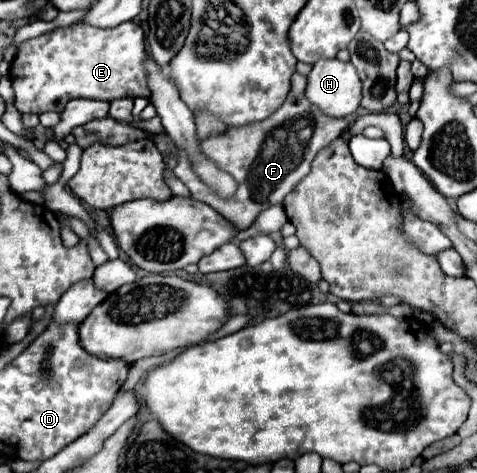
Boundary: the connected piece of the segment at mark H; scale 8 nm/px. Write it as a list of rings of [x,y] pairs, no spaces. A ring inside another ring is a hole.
[[[319,60],[307,76],[305,98],[331,118],[355,114],[361,102],[361,80],[351,62]]]

